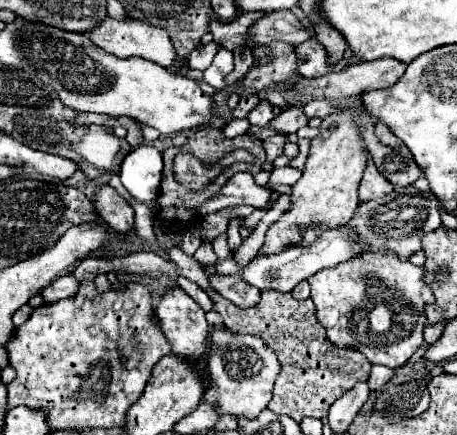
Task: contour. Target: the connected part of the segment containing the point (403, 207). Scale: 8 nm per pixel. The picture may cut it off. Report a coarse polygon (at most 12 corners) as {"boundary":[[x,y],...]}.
{"boundary":[[395,188],[307,246],[217,274],[291,292],[363,250],[409,260],[441,226],[433,192]]}

